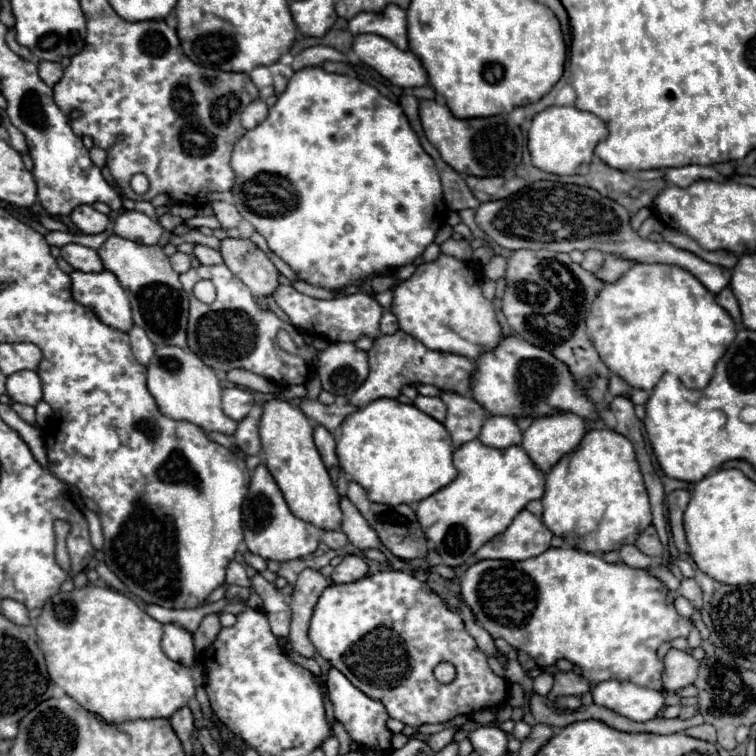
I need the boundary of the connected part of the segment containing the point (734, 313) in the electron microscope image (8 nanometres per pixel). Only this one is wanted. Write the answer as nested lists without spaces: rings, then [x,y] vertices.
[[[726,286],[722,292],[716,294],[716,302],[734,318],[734,322],[740,326],[740,308],[738,308],[738,302],[730,290],[730,286]]]

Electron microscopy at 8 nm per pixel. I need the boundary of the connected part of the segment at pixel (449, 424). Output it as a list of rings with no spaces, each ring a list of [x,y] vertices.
[[[442,392],[440,398],[444,400],[444,404],[448,408],[444,426],[452,436],[454,448],[458,448],[460,444],[464,444],[468,440],[474,440],[480,434],[484,420],[488,418],[486,410],[476,400],[472,400],[472,396]]]

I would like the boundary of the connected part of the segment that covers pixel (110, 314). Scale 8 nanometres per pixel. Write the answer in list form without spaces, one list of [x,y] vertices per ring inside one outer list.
[[[74,270],[70,274],[72,278],[72,294],[74,300],[90,308],[106,326],[130,332],[132,330],[132,314],[128,296],[124,296],[124,290],[120,284],[116,284],[116,276],[112,272],[78,272]]]

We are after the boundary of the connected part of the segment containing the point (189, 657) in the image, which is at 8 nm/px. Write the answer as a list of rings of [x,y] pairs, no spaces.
[[[164,624],[164,638],[162,638],[162,650],[164,654],[182,664],[182,666],[192,666],[196,652],[194,652],[194,642],[192,642],[192,634],[186,632],[180,626],[174,624]]]

